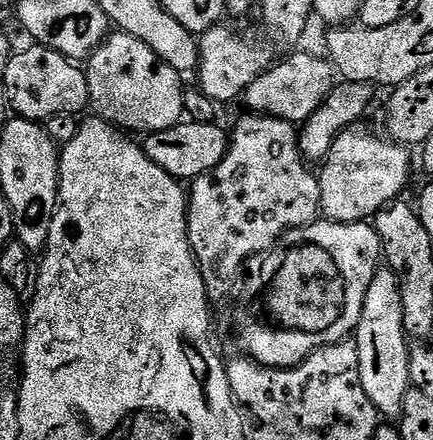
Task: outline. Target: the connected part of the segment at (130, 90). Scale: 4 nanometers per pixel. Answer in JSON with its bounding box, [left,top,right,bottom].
[86,33,185,131]

